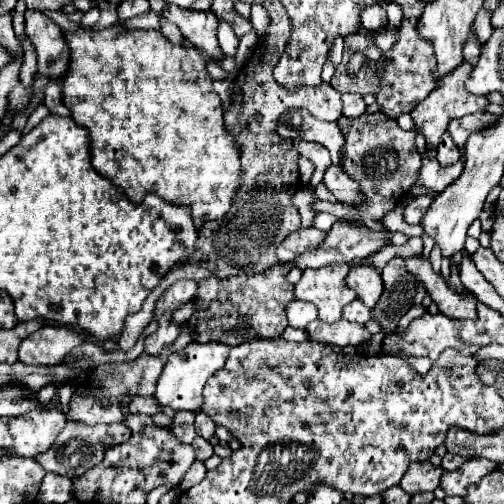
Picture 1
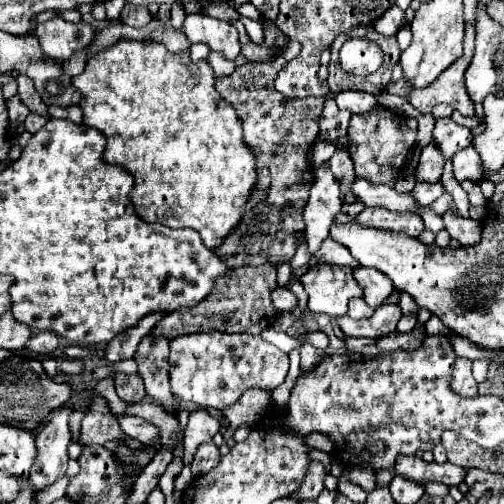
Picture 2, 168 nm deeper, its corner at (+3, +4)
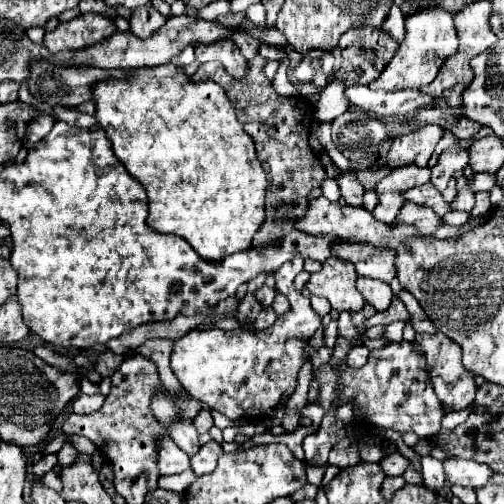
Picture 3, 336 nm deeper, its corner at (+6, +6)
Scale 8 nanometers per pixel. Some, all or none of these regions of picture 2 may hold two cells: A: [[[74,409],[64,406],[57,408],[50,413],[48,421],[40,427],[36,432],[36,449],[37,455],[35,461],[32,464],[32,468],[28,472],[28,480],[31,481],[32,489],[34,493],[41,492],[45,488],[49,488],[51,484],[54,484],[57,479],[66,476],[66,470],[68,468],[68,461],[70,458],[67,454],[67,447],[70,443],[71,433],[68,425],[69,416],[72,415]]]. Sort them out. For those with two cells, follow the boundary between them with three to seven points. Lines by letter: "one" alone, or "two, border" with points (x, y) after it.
A: one

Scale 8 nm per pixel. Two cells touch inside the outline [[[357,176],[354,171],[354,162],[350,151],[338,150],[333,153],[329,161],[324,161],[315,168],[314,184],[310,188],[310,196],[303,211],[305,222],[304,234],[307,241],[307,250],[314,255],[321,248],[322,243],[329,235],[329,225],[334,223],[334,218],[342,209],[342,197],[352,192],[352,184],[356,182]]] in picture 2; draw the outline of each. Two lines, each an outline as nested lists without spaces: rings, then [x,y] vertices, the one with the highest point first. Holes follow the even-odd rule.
[[[338,150],[328,161],[330,172],[333,172],[335,179],[340,186],[342,195],[352,192],[352,184],[356,182],[357,176],[354,171],[354,162],[350,151]]]
[[[328,161],[315,168],[314,184],[303,211],[307,250],[314,255],[329,235],[329,225],[342,209],[342,192]]]

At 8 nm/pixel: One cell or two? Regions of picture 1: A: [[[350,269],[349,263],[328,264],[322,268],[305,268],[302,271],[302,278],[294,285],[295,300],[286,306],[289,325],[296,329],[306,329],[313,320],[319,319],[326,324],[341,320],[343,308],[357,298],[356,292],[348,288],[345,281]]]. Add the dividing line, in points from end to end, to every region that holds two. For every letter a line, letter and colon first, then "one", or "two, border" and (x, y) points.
A: two, border (295, 299), (308, 301), (316, 309), (318, 318)

